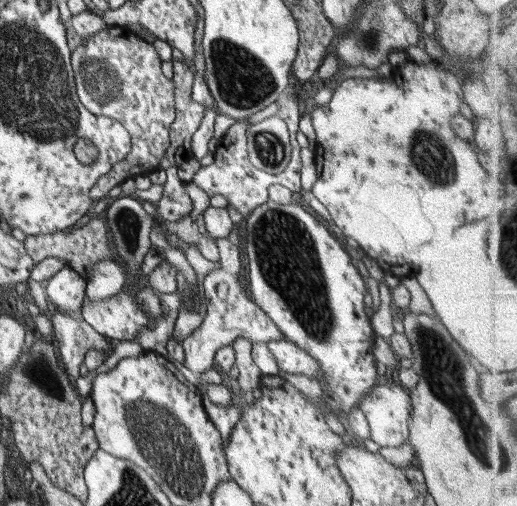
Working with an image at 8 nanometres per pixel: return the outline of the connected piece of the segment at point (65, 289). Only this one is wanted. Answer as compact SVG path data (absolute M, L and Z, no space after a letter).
M65 265L53 277L47 279L47 300L62 312L79 316L86 297L86 279Z

